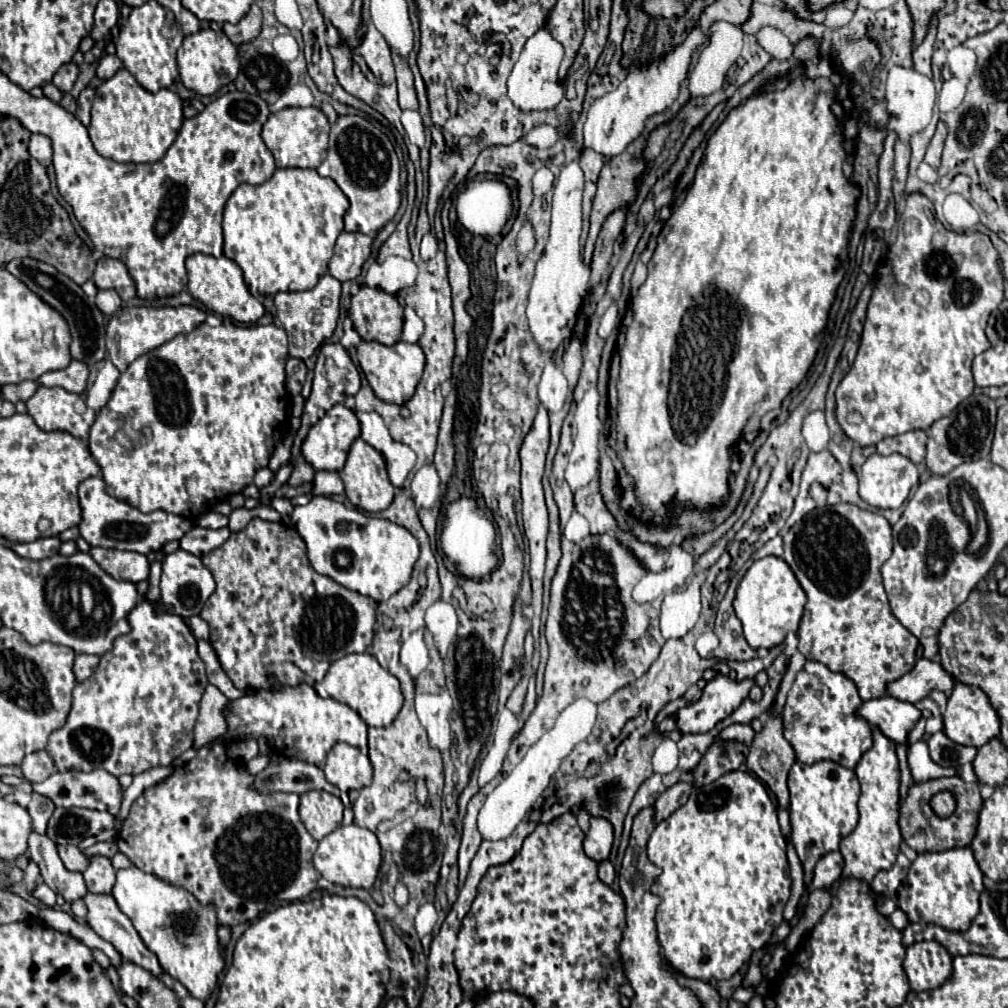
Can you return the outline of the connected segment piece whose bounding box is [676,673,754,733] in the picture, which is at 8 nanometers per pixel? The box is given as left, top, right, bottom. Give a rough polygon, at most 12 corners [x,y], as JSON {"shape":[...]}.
{"shape":[[714,675],[676,711],[680,733],[706,733],[748,697],[752,679]]}

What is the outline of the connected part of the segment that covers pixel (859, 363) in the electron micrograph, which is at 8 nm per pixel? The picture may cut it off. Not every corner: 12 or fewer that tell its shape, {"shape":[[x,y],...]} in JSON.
{"shape":[[906,197],[836,389],[862,447],[972,395],[990,237]]}

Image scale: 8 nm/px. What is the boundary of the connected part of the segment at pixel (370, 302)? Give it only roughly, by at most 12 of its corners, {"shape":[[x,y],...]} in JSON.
{"shape":[[364,285],[348,313],[364,341],[394,345],[404,307]]}

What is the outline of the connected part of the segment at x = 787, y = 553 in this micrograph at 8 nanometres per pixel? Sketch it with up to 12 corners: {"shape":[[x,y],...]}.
{"shape":[[850,503],[784,535],[798,649],[862,699],[916,663],[880,567],[892,525]]}

